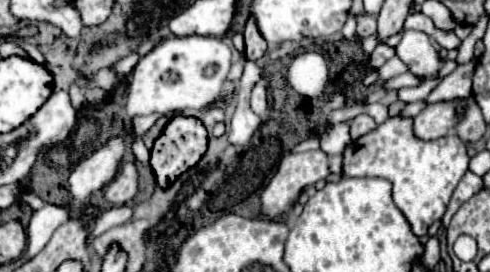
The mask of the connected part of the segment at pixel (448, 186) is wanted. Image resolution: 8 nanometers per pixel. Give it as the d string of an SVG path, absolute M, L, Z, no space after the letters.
M396 115L346 147L342 177L388 179L394 185L394 203L408 219L412 233L416 237L424 237L428 233L428 227L434 221L442 219L450 195L466 171L466 145L460 141L458 135L440 137L434 141L420 141L412 133L412 119L402 119Z

